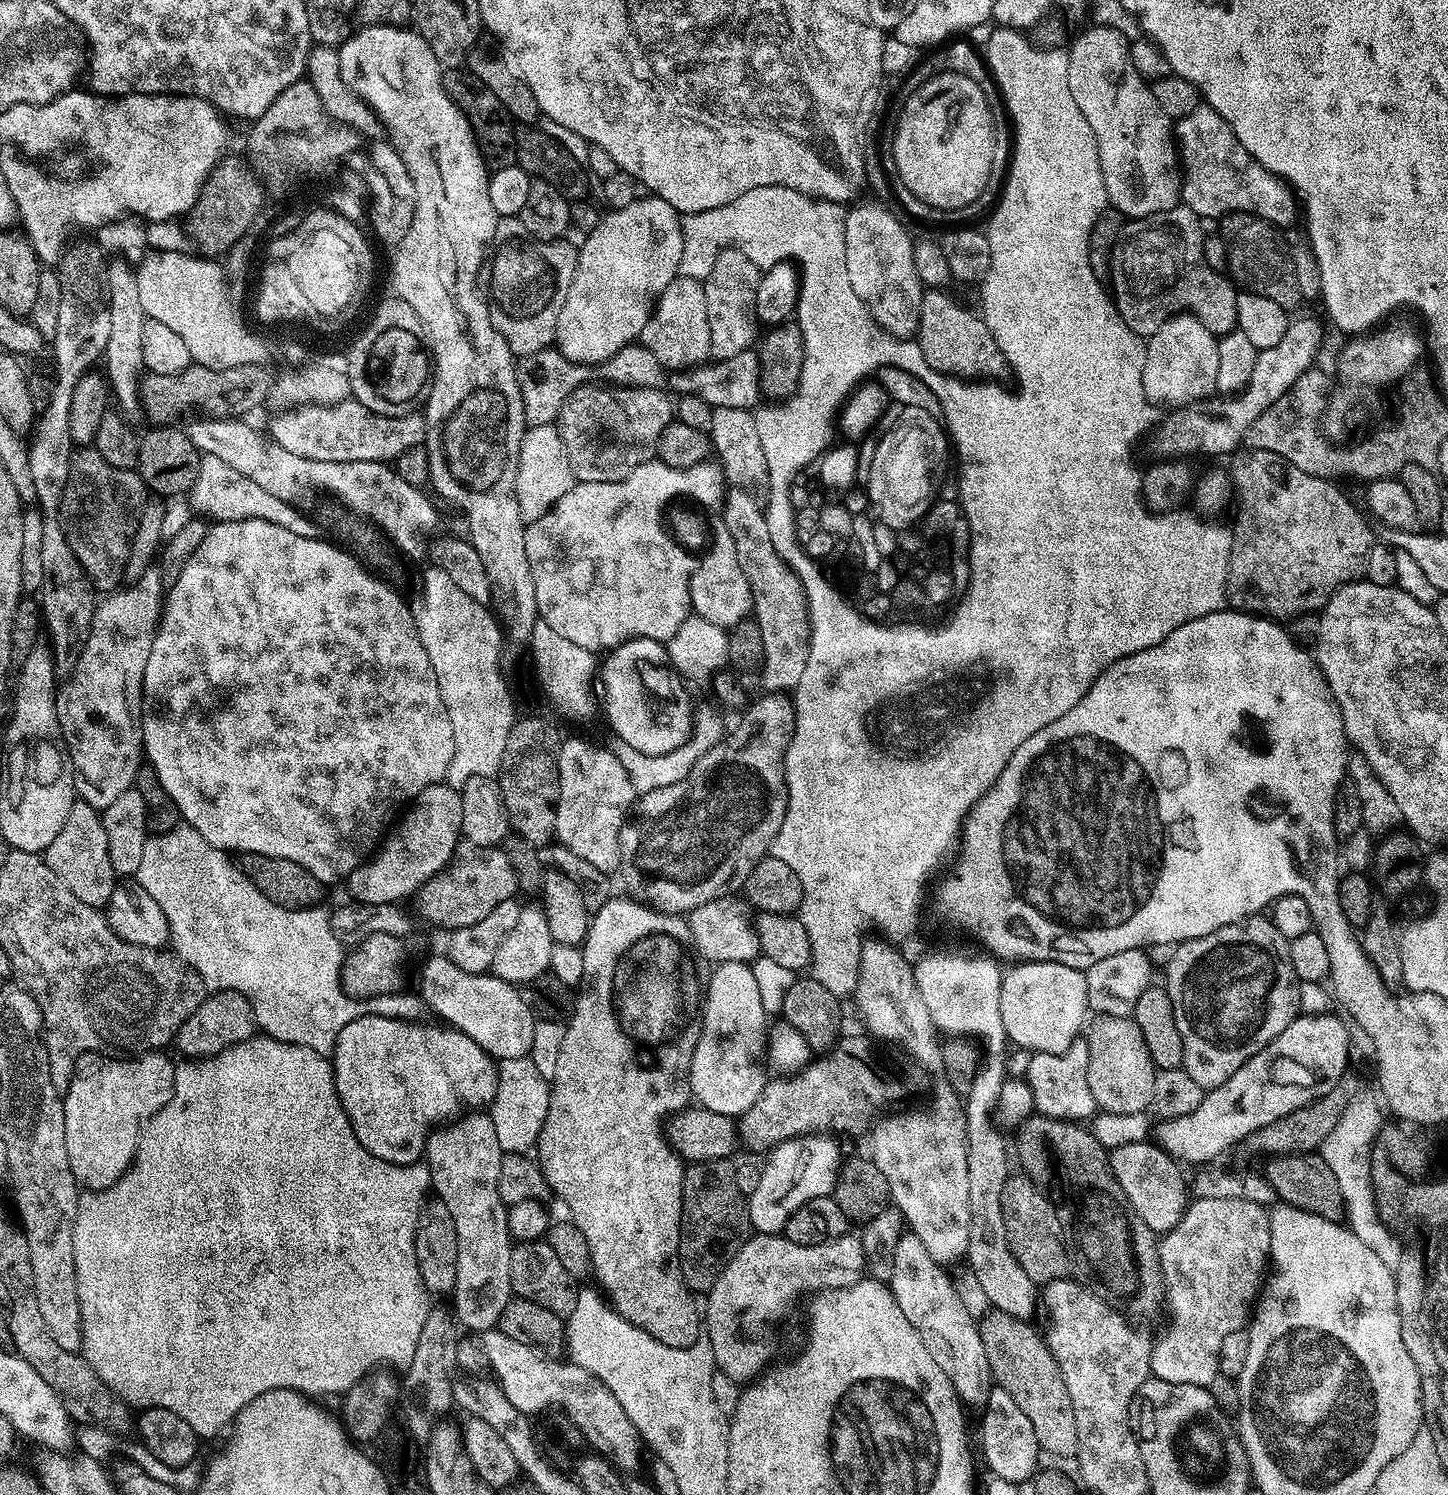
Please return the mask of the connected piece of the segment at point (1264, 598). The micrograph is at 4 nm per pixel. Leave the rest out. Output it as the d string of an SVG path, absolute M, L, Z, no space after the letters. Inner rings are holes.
M1245 447L1231 453L1231 460L1230 478L1235 487L1236 484L1240 487L1244 513L1240 516L1240 533L1235 533L1228 559L1228 573L1224 583L1227 607L1277 622L1304 618L1312 614L1308 612L1319 613L1337 590L1353 583L1354 578L1359 577L1356 576L1359 572L1361 575L1374 543L1373 525L1363 511L1360 513L1336 489L1338 487L1333 481L1311 477L1305 471L1298 470L1298 466L1286 458L1270 454L1270 450ZM1312 568L1320 568L1320 576L1316 576Z

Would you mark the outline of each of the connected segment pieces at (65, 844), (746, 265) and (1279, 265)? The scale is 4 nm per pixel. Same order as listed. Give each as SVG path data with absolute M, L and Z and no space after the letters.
M83 802L73 804L70 814L66 814L66 822L62 822L62 830L54 834L54 840L44 849L42 855L50 868L66 882L66 886L78 898L82 898L82 902L86 902L92 908L105 907L114 886L114 873L104 821L97 809Z
M740 248L722 250L717 262L702 283L706 294L706 318L710 322L710 353L713 361L734 358L740 351L751 349L757 343L756 291L760 285L762 270Z
M1228 212L1224 220L1224 244L1228 247L1231 275L1249 292L1257 292L1287 310L1302 304L1298 284L1297 257L1292 257L1282 233L1273 221L1251 212Z

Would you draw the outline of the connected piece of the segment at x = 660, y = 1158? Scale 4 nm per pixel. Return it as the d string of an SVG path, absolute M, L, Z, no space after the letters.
M609 898L601 908L594 913L591 917L590 923L588 925L588 934L584 937L584 942L582 945L582 951L584 954L584 975L587 982L592 983L592 992L588 992L585 996L581 995L577 999L576 1007L567 1021L566 1027L568 1029L564 1032L564 1041L560 1044L560 1053L556 1056L556 1069L550 1072L550 1085L551 1092L549 1094L549 1109L546 1112L546 1118L544 1120L544 1125L541 1127L540 1136L537 1138L534 1145L535 1155L538 1157L538 1163L540 1166L540 1171L544 1173L544 1178L549 1189L556 1191L558 1195L564 1199L564 1204L568 1207L567 1215L570 1217L572 1223L578 1226L578 1230L582 1230L582 1234L586 1238L586 1246L592 1252L592 1272L596 1280L601 1284L599 1287L602 1289L603 1295L607 1297L610 1301L611 1307L622 1317L623 1320L628 1320L635 1328L640 1328L646 1334L657 1338L672 1338L668 1336L680 1336L683 1332L688 1332L691 1328L701 1327L702 1316L698 1311L696 1313L696 1304L692 1299L694 1299L693 1293L690 1291L688 1286L688 1281L684 1279L682 1270L680 1269L680 1215L682 1214L682 1178L685 1172L685 1165L682 1163L679 1156L672 1151L668 1146L668 1141L666 1139L665 1133L662 1131L662 1126L656 1122L656 1118L659 1116L660 1112L665 1108L668 1102L668 1096L688 1096L690 1092L690 1085L688 1082L688 1075L690 1074L690 1066L692 1065L692 1059L694 1058L694 1050L696 1049L696 1043L700 1037L700 1021L702 1019L702 1005L704 1003L704 993L705 989L702 987L702 976L700 980L700 972L696 969L696 962L698 963L697 957L690 954L690 956L664 956L664 940L668 944L672 944L676 940L676 936L672 932L668 932L663 936L663 932L667 930L668 924L663 915L657 914L651 910L641 910L641 907L634 903L631 899L623 898L624 900L616 900L617 898Z

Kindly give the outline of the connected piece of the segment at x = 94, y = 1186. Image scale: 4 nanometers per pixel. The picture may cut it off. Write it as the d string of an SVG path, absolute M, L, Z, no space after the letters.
M89 1050L80 1054L76 1060L76 1071L72 1081L68 1084L68 1091L63 1093L62 1099L64 1102L64 1121L66 1122L66 1154L70 1158L70 1170L74 1174L74 1178L81 1185L87 1186L92 1190L99 1190L109 1183L125 1164L129 1161L130 1155L135 1151L136 1142L140 1135L140 1129L145 1120L149 1116L153 1116L162 1106L166 1106L168 1099L172 1097L172 1091L176 1085L176 1064L167 1056L167 1051L164 1050L144 1050L139 1054L132 1054L129 1060L123 1060L120 1056L103 1056L103 1051Z

